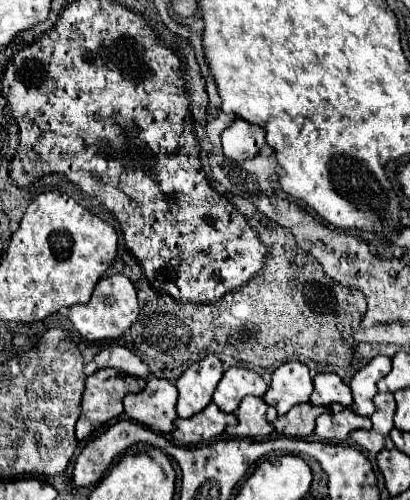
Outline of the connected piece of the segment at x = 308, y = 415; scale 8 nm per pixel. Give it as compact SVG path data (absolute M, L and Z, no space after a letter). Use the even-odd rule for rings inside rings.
M298 404L298 406L292 406L290 412L284 416L286 420L286 426L284 426L284 434L286 436L292 436L292 438L304 438L304 436L310 436L314 432L314 424L316 424L316 418L324 412L330 412L330 408L324 408L324 406L312 406L312 404Z

